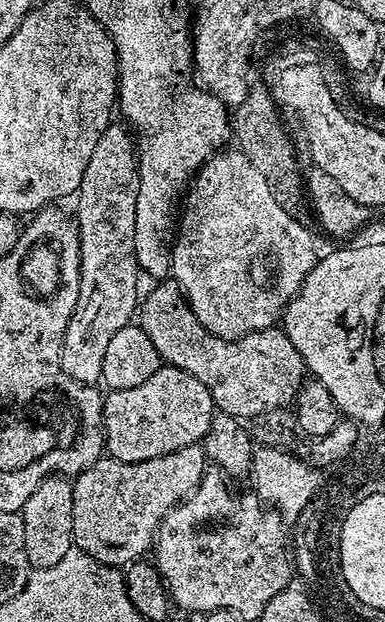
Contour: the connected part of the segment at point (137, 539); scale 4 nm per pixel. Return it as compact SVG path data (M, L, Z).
M197 443L158 453L142 461L121 460L112 455L98 457L72 478L74 546L97 561L118 567L144 558L165 510L182 495L188 494L206 469L207 456Z

